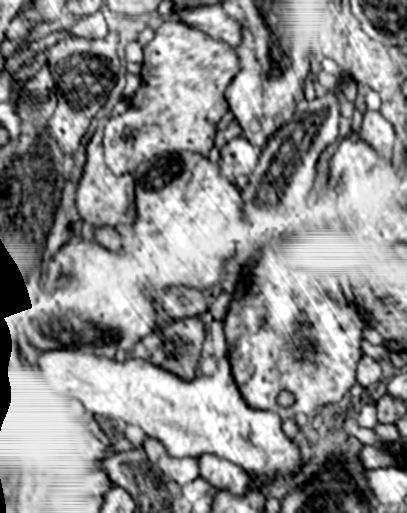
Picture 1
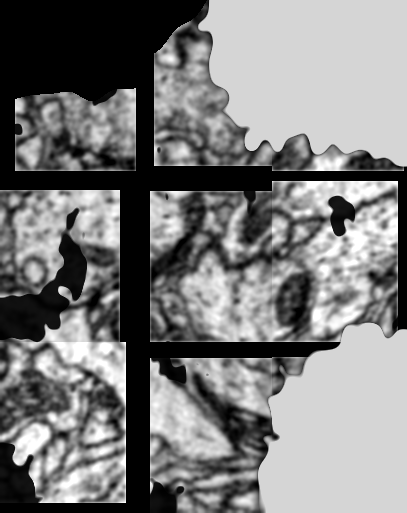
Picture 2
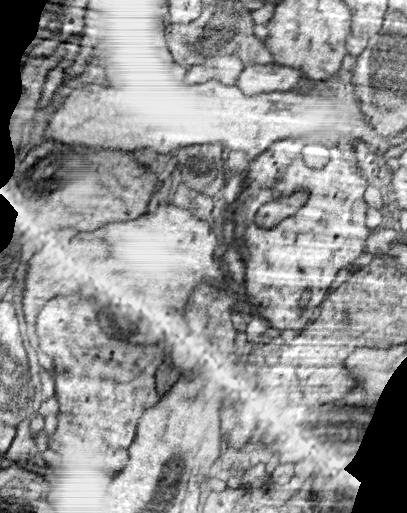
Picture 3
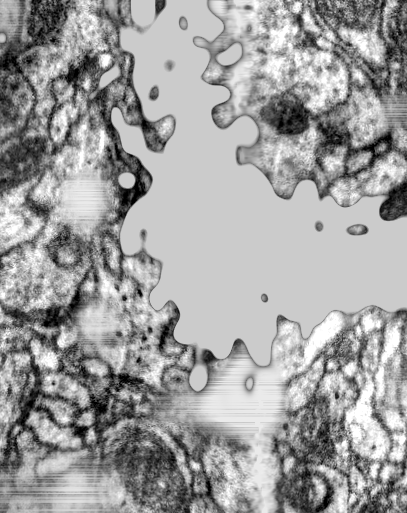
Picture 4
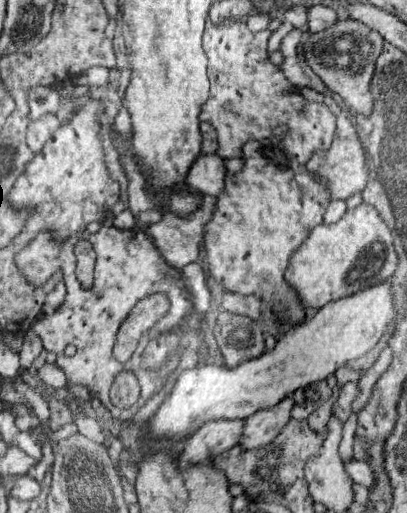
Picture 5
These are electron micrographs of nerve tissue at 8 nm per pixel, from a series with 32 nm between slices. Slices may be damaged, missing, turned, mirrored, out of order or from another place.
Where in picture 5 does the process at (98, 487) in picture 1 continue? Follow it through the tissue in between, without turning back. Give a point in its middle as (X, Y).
(359, 472)

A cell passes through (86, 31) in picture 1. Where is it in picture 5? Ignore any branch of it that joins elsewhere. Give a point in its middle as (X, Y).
(322, 18)

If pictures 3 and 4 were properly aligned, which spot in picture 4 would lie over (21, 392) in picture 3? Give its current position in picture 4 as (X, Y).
(329, 6)

